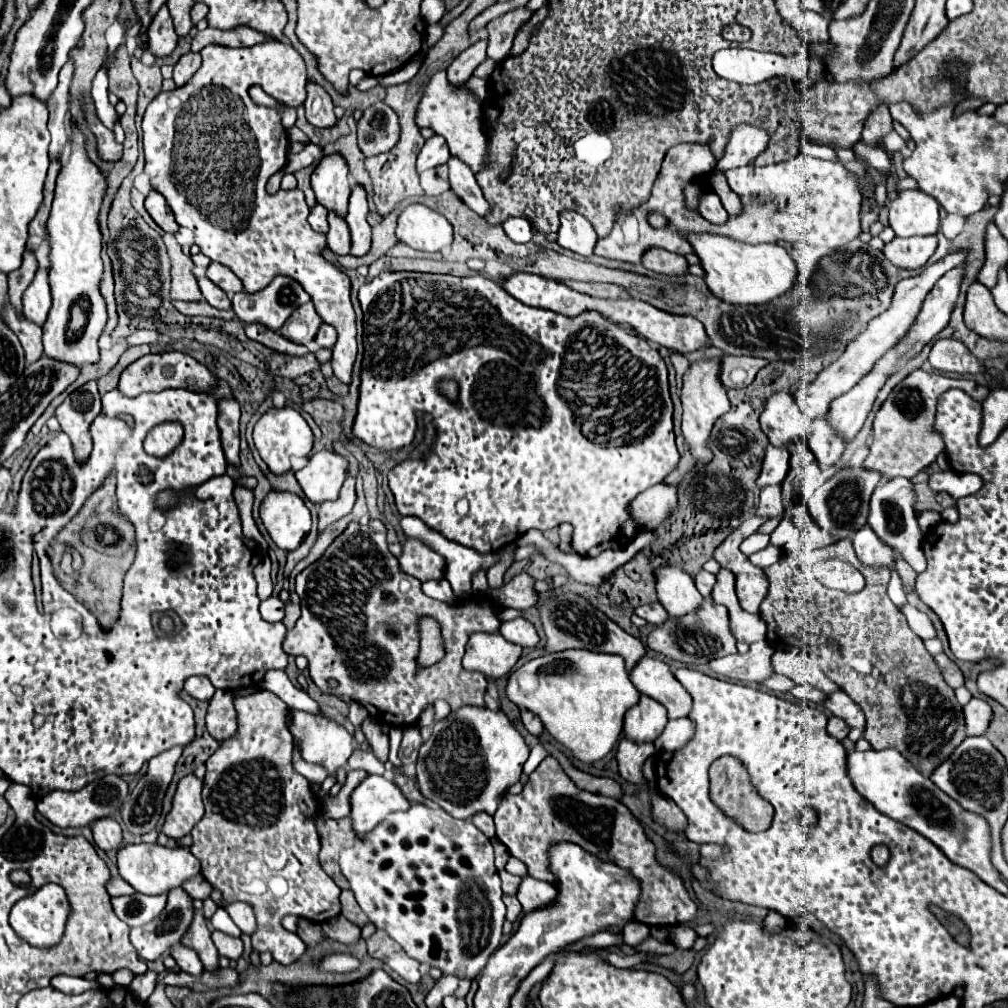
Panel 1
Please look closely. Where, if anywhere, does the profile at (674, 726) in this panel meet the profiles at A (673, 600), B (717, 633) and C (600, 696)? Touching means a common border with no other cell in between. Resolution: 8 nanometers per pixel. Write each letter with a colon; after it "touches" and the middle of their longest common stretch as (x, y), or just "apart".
A: apart
B: apart
C: apart

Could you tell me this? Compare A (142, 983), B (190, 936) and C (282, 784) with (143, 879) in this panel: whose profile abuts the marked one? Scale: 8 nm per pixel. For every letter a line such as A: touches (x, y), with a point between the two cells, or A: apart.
A: apart
B: apart
C: touches (196, 859)

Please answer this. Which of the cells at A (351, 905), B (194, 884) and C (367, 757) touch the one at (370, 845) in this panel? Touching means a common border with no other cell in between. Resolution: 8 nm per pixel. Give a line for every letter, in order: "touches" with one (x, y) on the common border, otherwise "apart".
A: touches (359, 905)
B: apart
C: apart

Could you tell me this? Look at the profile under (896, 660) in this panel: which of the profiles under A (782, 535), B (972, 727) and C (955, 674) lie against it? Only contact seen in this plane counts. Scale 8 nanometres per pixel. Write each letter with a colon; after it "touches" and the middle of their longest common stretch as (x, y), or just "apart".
A: touches (788, 539)
B: touches (963, 720)
C: touches (942, 674)

